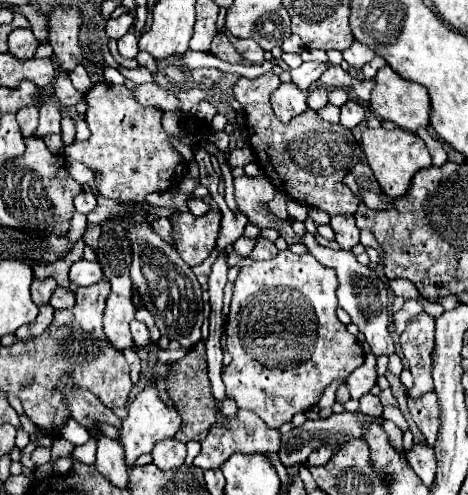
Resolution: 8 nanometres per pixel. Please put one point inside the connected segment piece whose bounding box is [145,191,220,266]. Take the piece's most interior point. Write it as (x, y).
(195, 238)

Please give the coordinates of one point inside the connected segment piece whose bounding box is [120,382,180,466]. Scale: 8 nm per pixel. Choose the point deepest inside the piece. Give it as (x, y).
(149, 420)

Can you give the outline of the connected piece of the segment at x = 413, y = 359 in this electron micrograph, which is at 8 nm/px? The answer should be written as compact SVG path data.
M420 314L416 320L410 320L406 330L400 336L402 352L408 360L408 366L414 376L414 386L410 390L410 398L420 398L422 394L432 390L432 344L434 344L434 318L428 314Z

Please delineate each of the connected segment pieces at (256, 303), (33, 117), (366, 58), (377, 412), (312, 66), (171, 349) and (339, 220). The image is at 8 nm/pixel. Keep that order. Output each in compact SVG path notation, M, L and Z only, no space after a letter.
M282 250L268 262L252 262L240 270L234 282L230 314L224 324L226 346L232 354L232 362L222 374L226 396L236 400L238 408L256 412L270 428L280 428L290 422L294 414L316 406L324 388L336 378L348 378L364 364L364 350L358 338L352 336L336 316L336 288L336 272L332 272L332 268L324 268L310 256L310 252L294 254L290 250Z
M22 108L20 112L16 112L16 120L20 124L22 134L28 138L34 134L36 126L38 126L38 108Z
M354 42L352 48L344 50L342 54L344 54L344 60L346 60L352 68L358 68L358 70L376 56L372 50L368 50L368 48L366 48L364 44L360 44L360 42Z
M364 394L360 400L360 412L366 414L366 416L382 416L382 404L378 400L378 396L374 394Z
M304 62L300 68L296 70L290 70L290 76L292 76L292 82L302 90L306 92L324 72L324 66L328 64L318 64L318 62Z
M171 340L167 349L159 350L157 360L166 363L173 363L176 360L183 358L187 353L187 349L181 346L177 340Z
M335 215L330 218L330 226L335 233L335 240L342 250L350 250L360 242L360 230L353 215Z

